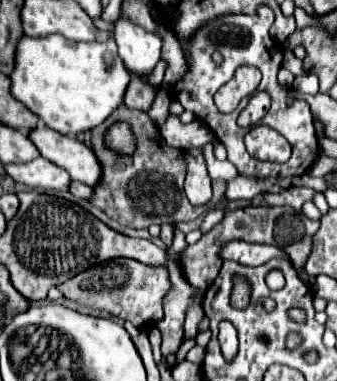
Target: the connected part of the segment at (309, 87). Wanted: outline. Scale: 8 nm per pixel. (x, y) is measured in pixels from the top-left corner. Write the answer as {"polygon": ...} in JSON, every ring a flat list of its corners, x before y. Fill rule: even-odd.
{"polygon":[[304,73,300,77,294,79,294,85,292,85,296,91,302,91,302,93,315,95,319,93,319,79,313,73]]}

